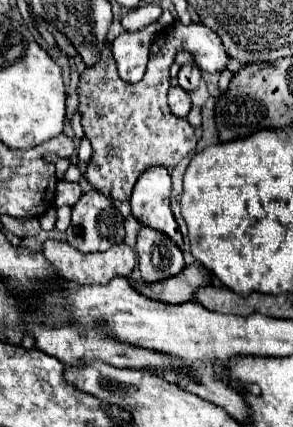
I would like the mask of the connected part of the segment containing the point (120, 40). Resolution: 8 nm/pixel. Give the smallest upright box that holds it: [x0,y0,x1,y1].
[112,23,162,83]

